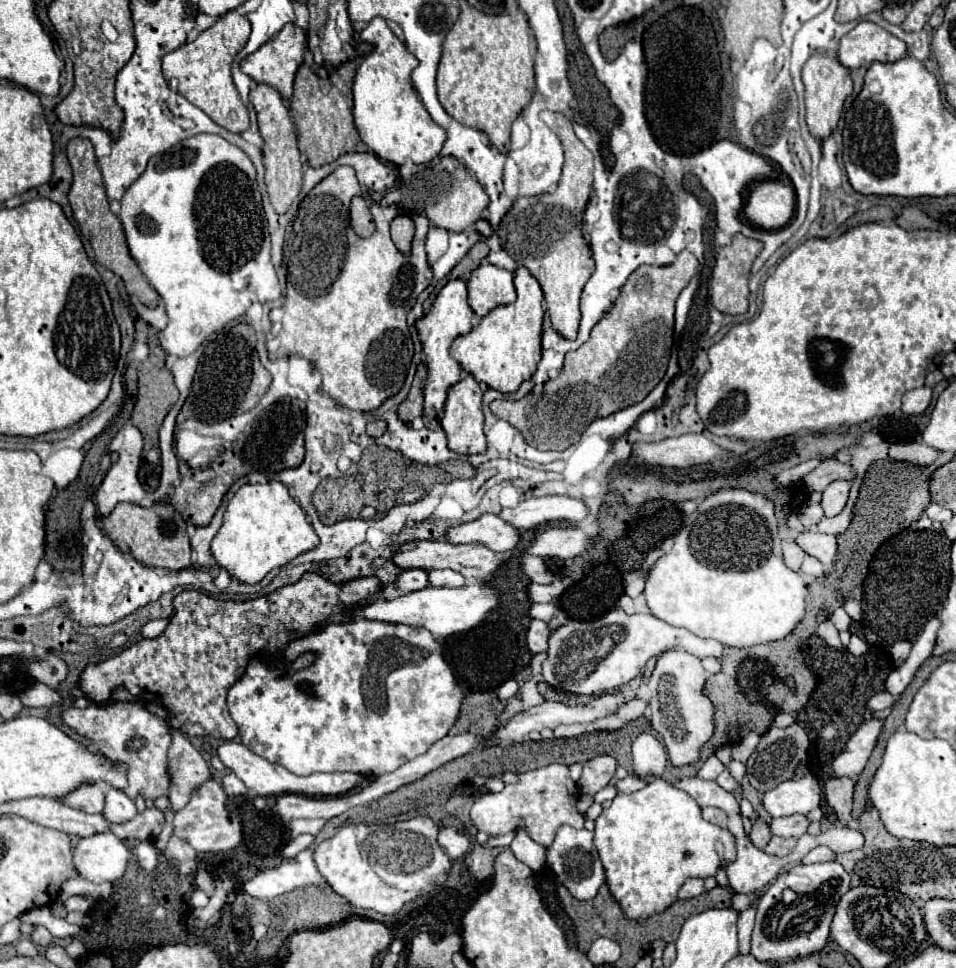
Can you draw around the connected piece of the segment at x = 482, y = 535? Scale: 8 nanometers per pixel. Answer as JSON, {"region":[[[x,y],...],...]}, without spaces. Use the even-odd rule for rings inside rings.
{"region":[[[482,514],[472,522],[448,528],[442,540],[448,544],[484,544],[492,552],[508,552],[520,540],[520,532],[496,514]]]}

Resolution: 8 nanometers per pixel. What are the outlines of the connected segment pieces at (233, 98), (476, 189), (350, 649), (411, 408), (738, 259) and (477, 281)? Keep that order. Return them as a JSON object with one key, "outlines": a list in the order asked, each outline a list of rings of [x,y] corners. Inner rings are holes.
{"outlines":[[[[232,10],[220,16],[214,26],[200,32],[194,42],[186,42],[180,48],[166,54],[162,62],[164,78],[178,94],[182,94],[188,102],[204,110],[218,126],[236,134],[250,128],[250,118],[232,82],[230,64],[234,56],[246,46],[248,36],[250,36],[248,18],[244,14],[238,14],[238,10]]],[[[450,156],[440,158],[440,162],[444,164],[444,168],[450,176],[450,190],[446,194],[442,194],[440,200],[428,208],[428,220],[430,220],[430,224],[446,228],[448,232],[462,232],[462,230],[470,228],[480,218],[484,208],[488,208],[490,198],[486,194],[484,186],[468,172],[464,162],[460,162],[458,158],[450,158]]],[[[344,620],[344,622],[326,624],[318,630],[312,630],[300,638],[290,640],[284,650],[278,650],[278,660],[268,658],[266,652],[254,654],[248,660],[248,666],[246,666],[246,672],[242,674],[242,678],[230,686],[226,700],[228,700],[228,710],[230,710],[232,720],[238,724],[238,730],[240,730],[238,734],[242,738],[242,744],[246,748],[250,748],[252,752],[256,752],[258,756],[266,758],[268,762],[280,764],[298,776],[308,776],[314,772],[338,772],[338,770],[340,772],[358,772],[358,774],[366,774],[366,776],[382,776],[386,772],[394,772],[404,762],[410,762],[416,756],[424,754],[436,740],[440,740],[442,736],[448,734],[450,726],[458,718],[462,690],[456,684],[456,678],[454,678],[450,666],[442,658],[442,646],[424,628],[406,628],[402,624],[378,624],[372,620]],[[302,652],[316,652],[318,660],[308,668],[288,674],[286,666],[290,664],[290,660],[294,662]]],[[[420,364],[418,370],[416,370],[416,376],[414,376],[414,382],[412,382],[412,388],[410,388],[406,400],[398,406],[400,420],[412,422],[414,418],[422,416],[422,406],[424,406],[422,388],[424,388],[424,380],[426,380],[426,366]]],[[[738,234],[732,238],[732,244],[720,248],[720,252],[716,254],[716,264],[710,276],[710,288],[712,288],[712,306],[722,314],[744,314],[748,310],[750,266],[760,254],[760,250],[762,250],[762,244],[758,240]]],[[[482,262],[468,280],[468,304],[482,318],[492,308],[516,300],[514,272]]]]}

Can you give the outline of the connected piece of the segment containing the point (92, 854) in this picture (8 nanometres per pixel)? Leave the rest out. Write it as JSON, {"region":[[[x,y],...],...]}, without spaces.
{"region":[[[110,830],[80,838],[72,848],[72,864],[80,878],[94,884],[118,880],[128,866],[130,852]]]}

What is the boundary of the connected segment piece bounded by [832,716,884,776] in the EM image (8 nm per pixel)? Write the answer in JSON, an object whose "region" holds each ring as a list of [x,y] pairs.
{"region":[[[870,716],[868,720],[862,722],[862,726],[848,740],[846,750],[834,760],[834,764],[832,764],[834,776],[858,776],[864,770],[864,766],[876,746],[876,740],[882,732],[882,726],[884,726],[884,720],[874,718],[874,716]]]}

